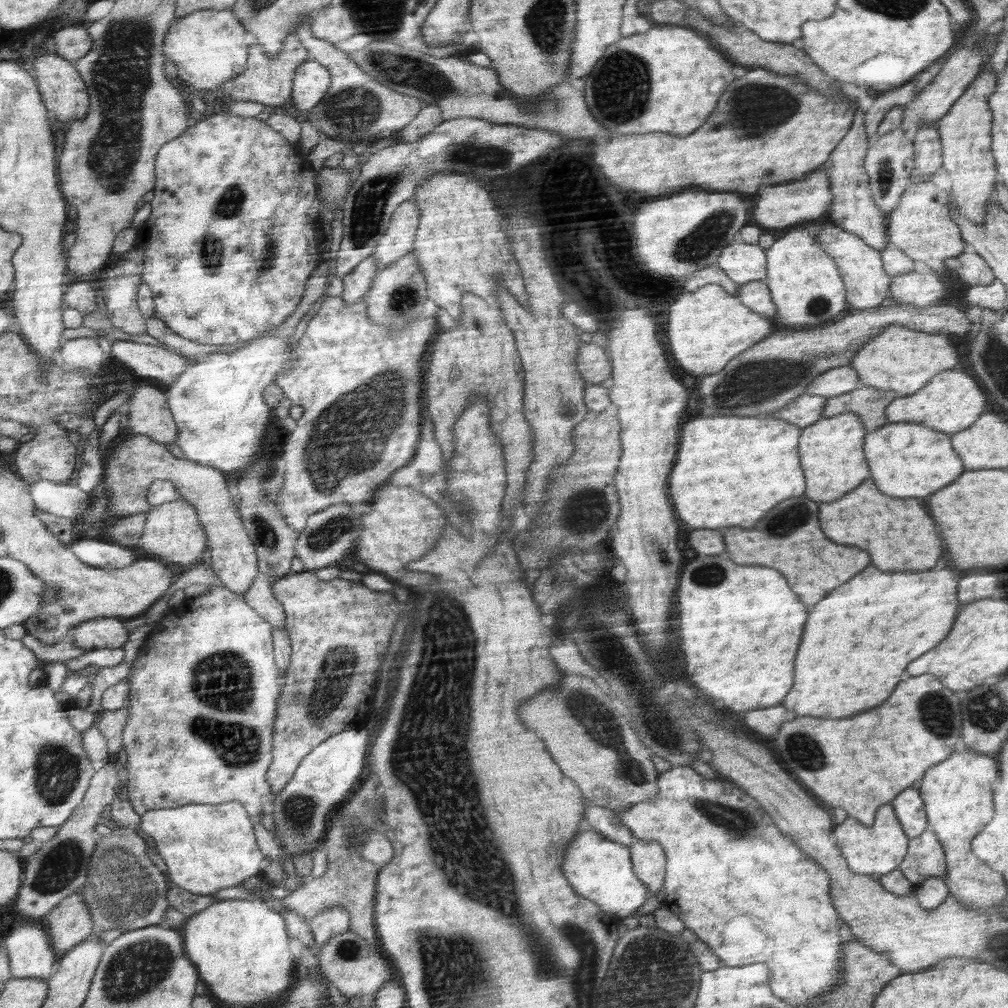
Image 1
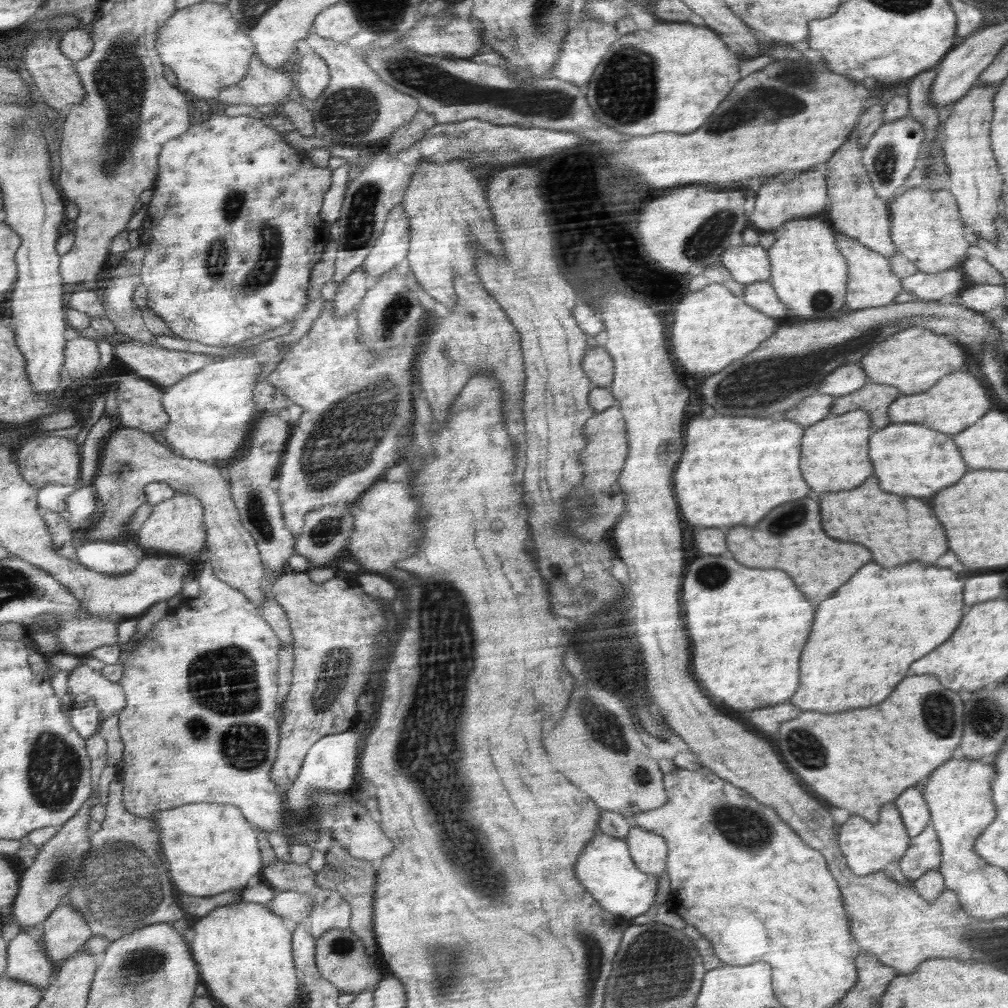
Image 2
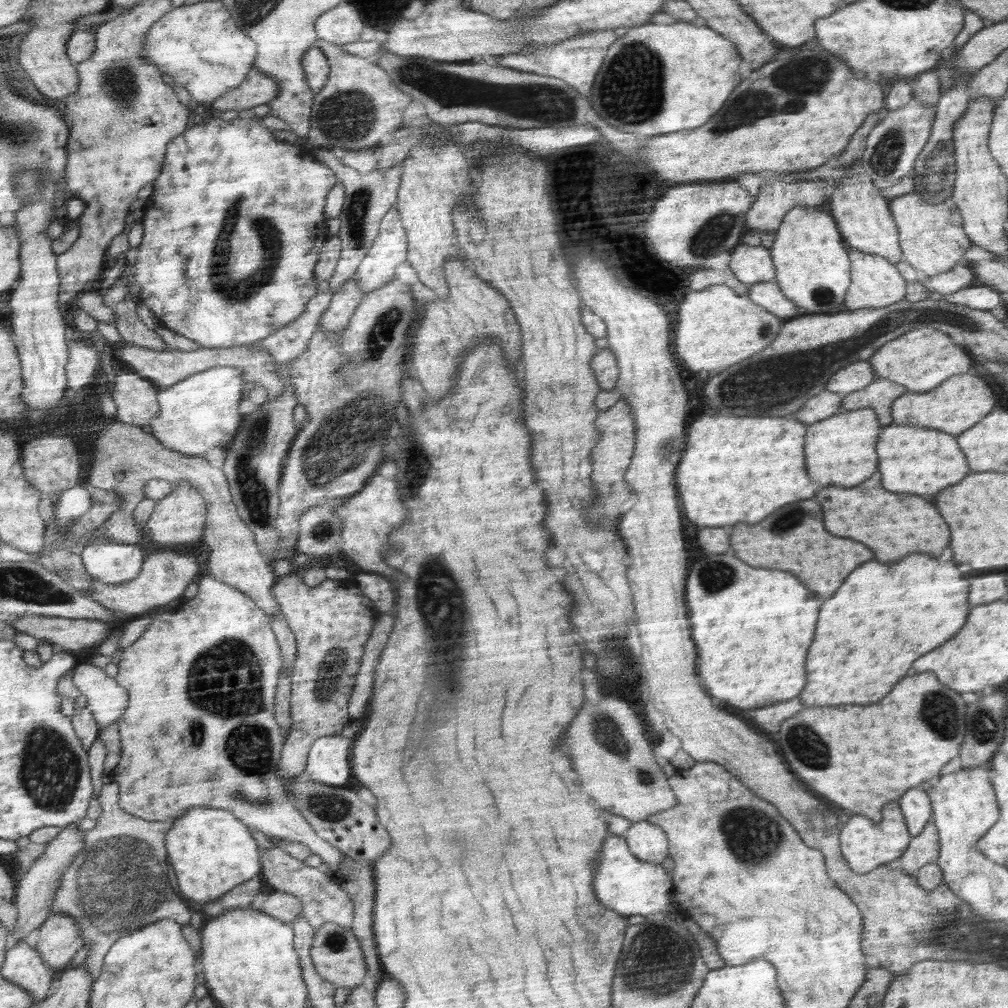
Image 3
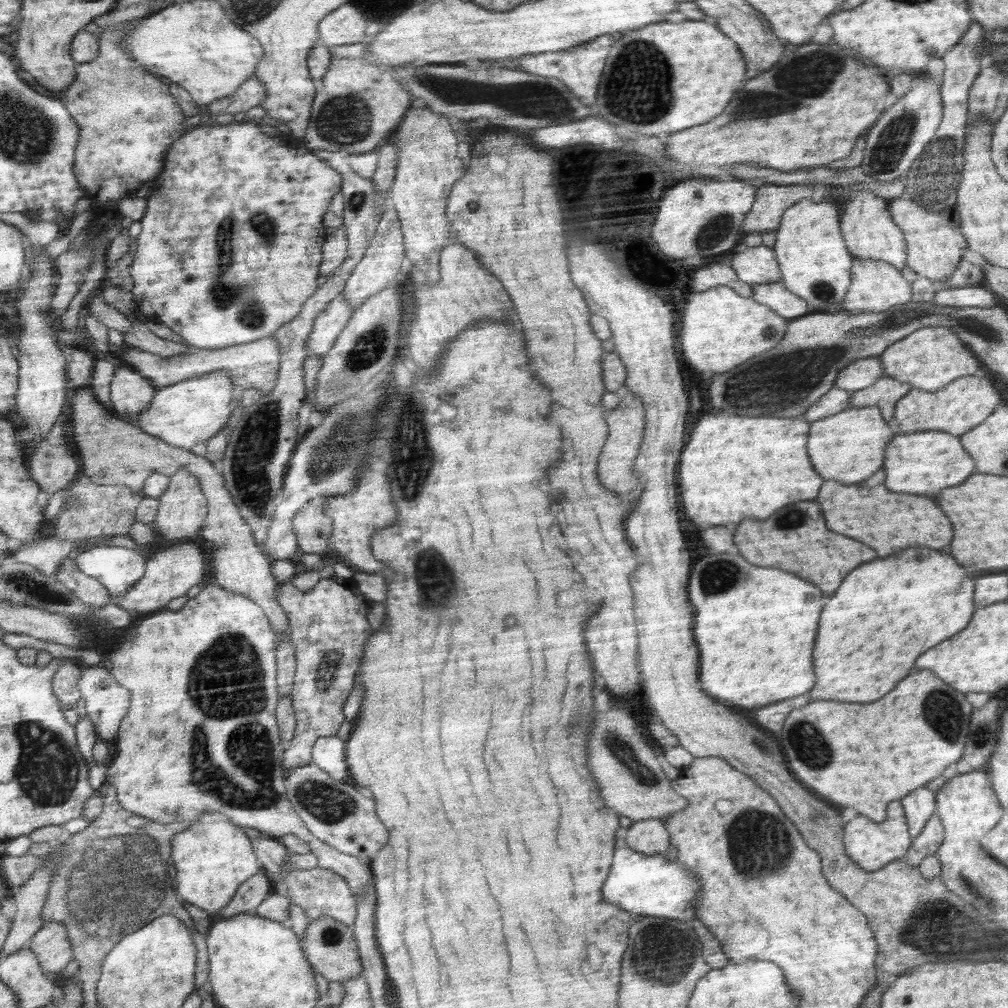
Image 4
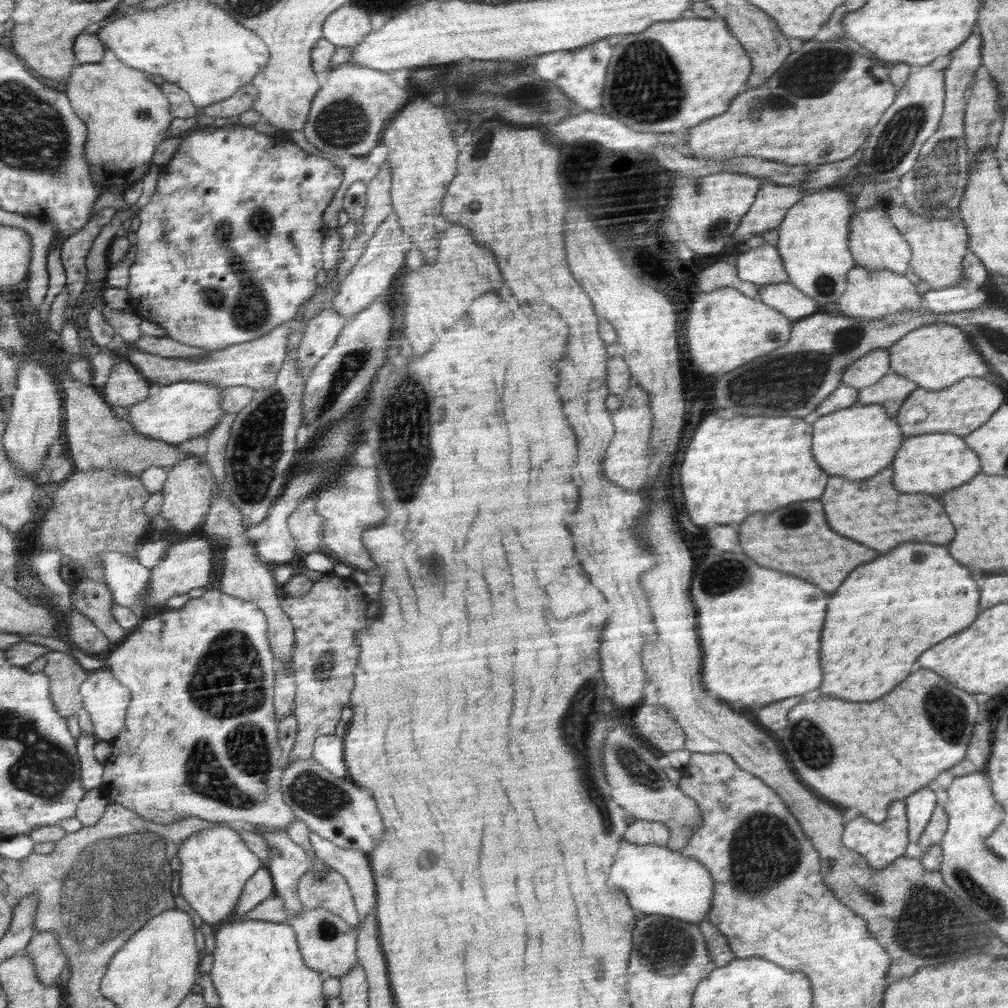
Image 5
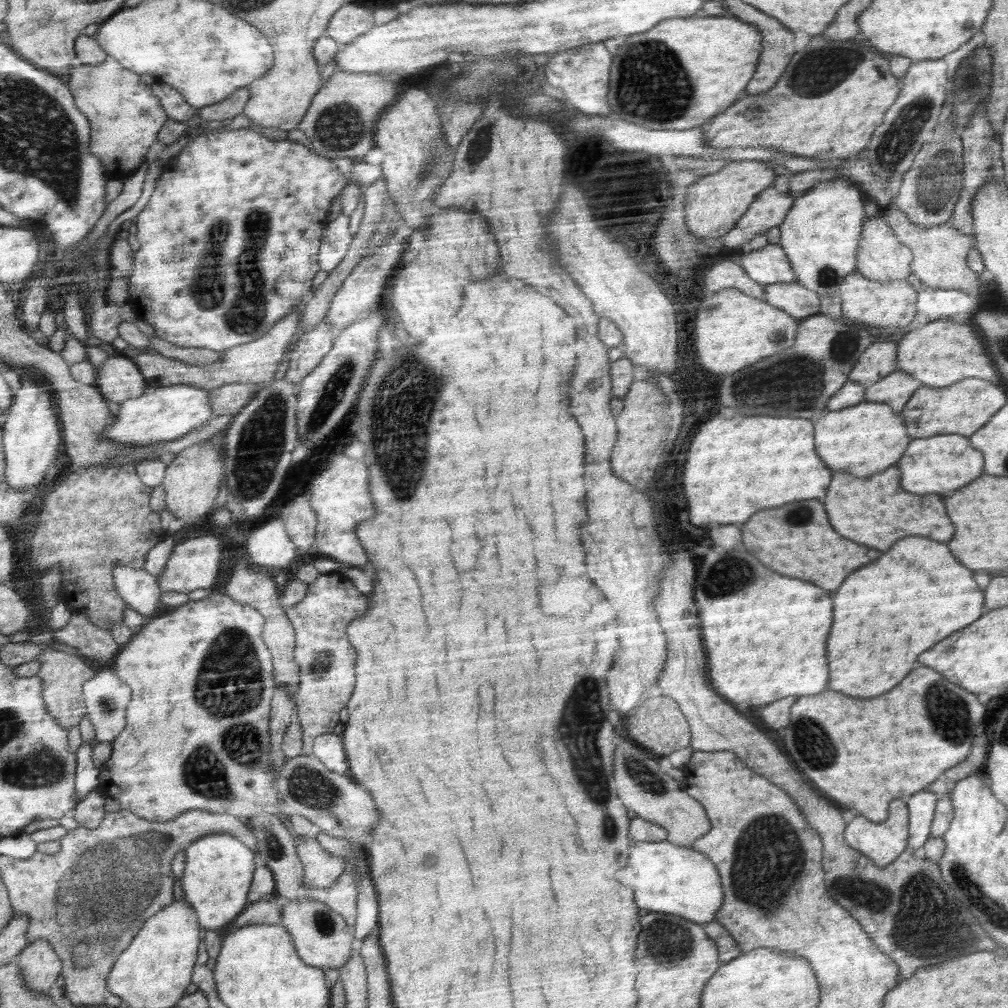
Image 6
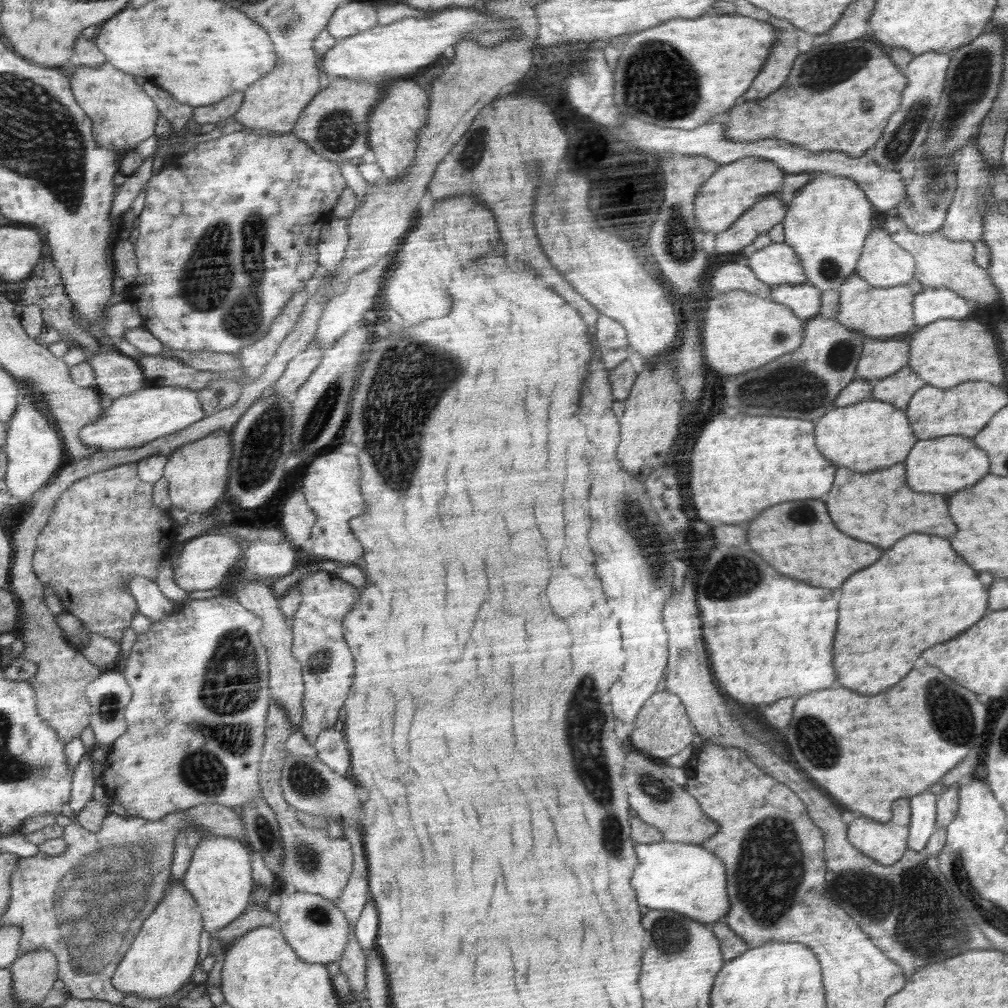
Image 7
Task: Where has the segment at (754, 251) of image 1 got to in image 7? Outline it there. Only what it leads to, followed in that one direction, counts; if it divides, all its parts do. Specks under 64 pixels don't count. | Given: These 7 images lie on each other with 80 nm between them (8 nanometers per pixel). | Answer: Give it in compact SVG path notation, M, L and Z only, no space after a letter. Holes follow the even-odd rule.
M772 243L753 252L742 260L747 264L758 280L774 285L793 285L807 282L799 255L786 243Z

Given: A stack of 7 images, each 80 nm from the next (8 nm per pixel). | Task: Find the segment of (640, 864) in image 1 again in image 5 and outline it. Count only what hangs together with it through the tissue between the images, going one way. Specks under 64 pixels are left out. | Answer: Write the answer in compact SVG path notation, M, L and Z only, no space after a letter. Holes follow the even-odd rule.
M638 819L628 825L624 834L625 841L638 846L666 846L670 838L670 828L663 822Z

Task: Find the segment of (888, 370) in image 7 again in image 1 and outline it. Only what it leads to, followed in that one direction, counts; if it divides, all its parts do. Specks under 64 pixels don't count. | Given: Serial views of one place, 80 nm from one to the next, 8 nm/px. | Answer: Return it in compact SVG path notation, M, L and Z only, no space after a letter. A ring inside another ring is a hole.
M848 364L820 373L807 386L805 392L832 398L850 393L851 390L858 389L860 386L859 374Z

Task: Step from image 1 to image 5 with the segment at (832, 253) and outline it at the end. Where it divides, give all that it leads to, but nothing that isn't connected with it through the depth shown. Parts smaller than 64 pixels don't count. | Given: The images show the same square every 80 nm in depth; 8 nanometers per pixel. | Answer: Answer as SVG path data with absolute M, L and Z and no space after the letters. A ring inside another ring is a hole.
M856 264L850 270L848 285L844 295L837 303L838 312L848 317L860 317L868 320L880 320L882 317L900 311L921 309L921 296L917 287L905 277L891 270L869 271Z

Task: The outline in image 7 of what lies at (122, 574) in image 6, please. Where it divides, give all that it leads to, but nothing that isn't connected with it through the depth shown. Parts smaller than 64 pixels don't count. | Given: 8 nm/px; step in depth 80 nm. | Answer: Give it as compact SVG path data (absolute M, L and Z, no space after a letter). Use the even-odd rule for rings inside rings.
M138 576L128 580L127 589L138 602L140 614L157 621L175 613L177 603L164 597L156 582Z

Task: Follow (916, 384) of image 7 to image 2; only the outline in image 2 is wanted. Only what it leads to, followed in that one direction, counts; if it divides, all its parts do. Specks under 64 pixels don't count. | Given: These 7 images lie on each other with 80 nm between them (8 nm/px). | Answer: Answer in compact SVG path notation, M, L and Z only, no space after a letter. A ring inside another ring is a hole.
M868 382L855 393L835 397L829 415L841 415L852 410L866 410L872 418L875 431L884 429L892 423L889 414L890 406L900 395L899 387Z

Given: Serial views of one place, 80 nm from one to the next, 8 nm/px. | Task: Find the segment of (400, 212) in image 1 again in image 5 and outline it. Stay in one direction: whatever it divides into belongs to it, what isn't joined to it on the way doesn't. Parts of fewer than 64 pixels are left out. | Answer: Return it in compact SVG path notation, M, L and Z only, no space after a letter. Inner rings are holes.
M396 212L390 213L376 229L374 236L367 242L366 252L359 258L358 264L347 274L346 280L339 286L337 296L332 299L332 310L350 320L355 314L364 311L384 290L390 288L394 278L398 278L405 266L407 246L402 235L402 227Z

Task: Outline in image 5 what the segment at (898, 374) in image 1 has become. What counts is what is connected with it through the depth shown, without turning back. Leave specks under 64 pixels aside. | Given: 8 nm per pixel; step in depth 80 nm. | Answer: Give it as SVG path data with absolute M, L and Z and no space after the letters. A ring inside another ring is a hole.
M935 323L913 330L888 348L891 354L892 374L912 379L928 390L940 390L966 377L989 376L990 366L970 344L970 338L956 326Z

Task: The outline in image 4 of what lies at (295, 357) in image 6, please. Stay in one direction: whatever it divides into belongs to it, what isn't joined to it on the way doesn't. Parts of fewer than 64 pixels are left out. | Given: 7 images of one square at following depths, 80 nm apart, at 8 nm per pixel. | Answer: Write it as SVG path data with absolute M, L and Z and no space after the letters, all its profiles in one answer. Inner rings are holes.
M343 293L326 306L326 309L316 317L314 329L308 341L308 358L310 356L321 358L332 348L339 334L351 321L353 312Z

